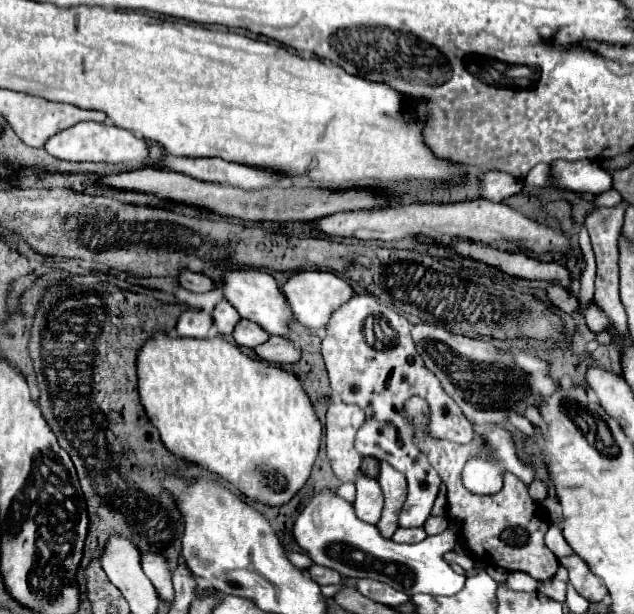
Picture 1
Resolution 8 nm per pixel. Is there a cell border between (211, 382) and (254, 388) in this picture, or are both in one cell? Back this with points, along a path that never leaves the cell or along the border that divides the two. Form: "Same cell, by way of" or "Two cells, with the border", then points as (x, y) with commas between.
Same cell, by way of (234, 379)

